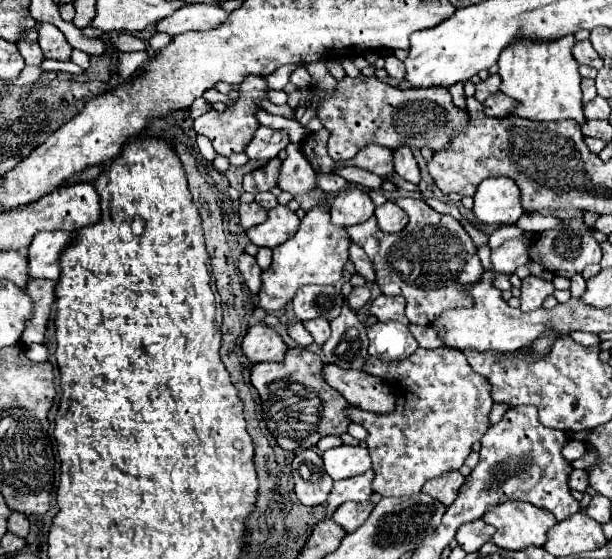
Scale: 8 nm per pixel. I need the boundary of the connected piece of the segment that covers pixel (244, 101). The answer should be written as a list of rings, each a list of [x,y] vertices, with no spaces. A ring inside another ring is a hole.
[[[251,76],[251,78],[245,78],[245,80],[243,80],[239,92],[241,92],[241,96],[239,96],[239,100],[235,102],[235,106],[227,108],[225,112],[209,110],[207,114],[199,116],[199,118],[195,120],[195,124],[193,124],[193,130],[195,130],[197,134],[207,136],[207,138],[211,140],[215,152],[221,154],[221,156],[231,156],[231,154],[243,152],[245,146],[251,142],[253,132],[255,132],[257,126],[259,126],[259,122],[257,122],[257,118],[255,118],[255,110],[259,110],[259,106],[255,104],[255,100],[265,98],[267,84],[265,84],[263,78],[255,78],[255,76]]]

